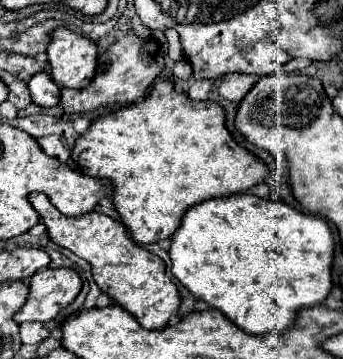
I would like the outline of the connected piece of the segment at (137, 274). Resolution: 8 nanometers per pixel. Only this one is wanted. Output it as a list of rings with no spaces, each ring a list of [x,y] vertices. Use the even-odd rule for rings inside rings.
[[[31,193],[29,203],[39,213],[53,243],[73,251],[77,257],[89,261],[93,279],[103,293],[137,317],[145,329],[163,329],[179,311],[181,297],[175,283],[165,273],[165,263],[127,237],[125,225],[103,213],[85,213],[79,217],[61,215],[43,193]]]

